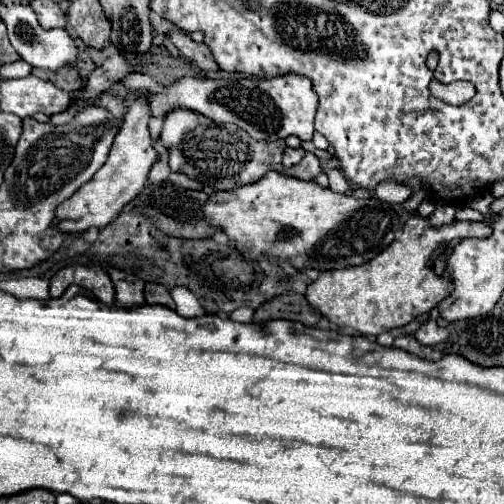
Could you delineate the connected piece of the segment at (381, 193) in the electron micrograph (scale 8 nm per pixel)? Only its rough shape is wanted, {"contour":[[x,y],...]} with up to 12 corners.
{"contour":[[387,181],[377,187],[377,199],[385,203],[403,203],[411,197],[411,189],[403,183]]}

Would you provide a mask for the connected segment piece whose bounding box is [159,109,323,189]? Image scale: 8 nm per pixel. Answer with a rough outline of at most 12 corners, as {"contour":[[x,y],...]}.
{"contour":[[183,113],[159,137],[171,171],[213,189],[257,183],[267,171],[303,181],[323,173],[307,153],[285,169],[281,141]]}

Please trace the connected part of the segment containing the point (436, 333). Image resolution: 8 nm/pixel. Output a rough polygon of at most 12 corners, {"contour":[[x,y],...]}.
{"contour":[[427,321],[415,333],[421,345],[437,345],[449,337],[445,327]]}

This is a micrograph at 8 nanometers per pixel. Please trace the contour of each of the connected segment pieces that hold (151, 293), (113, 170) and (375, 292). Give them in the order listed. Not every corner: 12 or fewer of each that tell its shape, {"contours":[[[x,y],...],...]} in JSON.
{"contours":[[[149,281],[145,303],[175,309],[165,285]],[[139,95],[93,185],[57,209],[67,233],[105,227],[157,161]],[[485,221],[429,227],[357,267],[323,271],[305,297],[367,337],[407,325],[451,295],[431,253],[485,239]]]}

